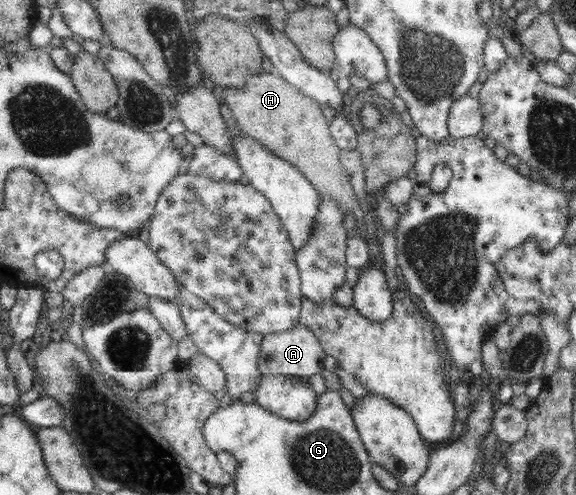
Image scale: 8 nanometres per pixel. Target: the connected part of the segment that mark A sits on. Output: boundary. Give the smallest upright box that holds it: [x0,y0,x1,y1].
[258,322,325,379]

